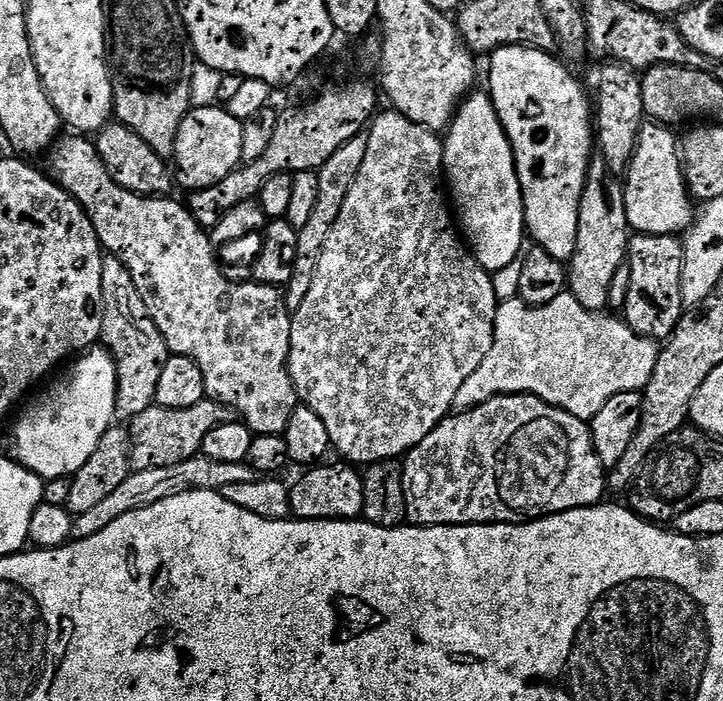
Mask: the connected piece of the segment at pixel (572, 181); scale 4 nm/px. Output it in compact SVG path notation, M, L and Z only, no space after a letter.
M506 46L500 48L497 52L491 53L488 64L488 85L487 91L492 97L492 104L496 108L498 118L502 122L504 132L508 135L508 141L512 143L512 153L516 159L516 169L518 170L518 182L522 186L522 198L524 199L524 226L527 235L530 237L531 243L546 253L563 262L572 260L572 255L576 249L578 242L578 210L582 202L582 190L584 183L588 177L588 166L592 162L594 155L594 108L590 103L590 96L584 93L584 88L578 81L572 77L572 72L568 68L563 68L562 65L556 61L557 57L550 52L543 52L537 48L523 48L522 46Z

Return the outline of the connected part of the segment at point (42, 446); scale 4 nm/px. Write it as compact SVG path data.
M97 346L81 355L71 365L65 380L60 380L49 392L44 392L24 413L12 432L12 440L16 443L15 459L23 468L29 468L34 475L45 482L60 480L75 476L82 466L98 450L98 442L113 427L117 419L116 414L116 362L112 359L111 352L103 346Z

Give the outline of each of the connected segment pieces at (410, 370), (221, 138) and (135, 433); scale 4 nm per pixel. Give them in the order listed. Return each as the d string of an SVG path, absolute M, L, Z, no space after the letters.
M381 111L367 129L366 162L362 162L362 170L358 170L358 178L354 178L354 186L350 186L342 202L342 210L330 230L330 238L326 238L326 246L320 251L316 273L310 277L310 283L307 285L308 293L301 298L297 308L295 305L292 312L292 349L288 369L296 387L297 397L302 401L303 407L314 410L314 414L318 414L318 418L326 422L326 430L330 430L332 448L340 451L345 456L345 461L356 466L367 466L377 464L379 460L403 457L413 448L417 448L446 419L453 411L458 390L466 382L466 378L470 378L470 374L474 374L474 370L482 366L486 354L490 354L490 346L494 346L498 307L493 273L486 271L477 262L458 231L458 224L446 195L444 145L441 137L428 128L410 122L410 118L398 111L387 111Z
M193 107L188 117L182 122L178 130L174 153L174 161L176 160L174 172L178 177L179 187L181 184L182 187L188 188L187 190L209 188L222 182L241 167L245 159L244 128L242 126L244 124L239 115L231 116L226 109L220 107Z
M205 398L198 406L190 406L186 410L170 410L169 408L150 407L130 421L132 438L132 467L135 471L158 470L166 466L178 466L178 462L186 462L200 452L202 442L210 430L219 424L227 424L230 412L225 405Z

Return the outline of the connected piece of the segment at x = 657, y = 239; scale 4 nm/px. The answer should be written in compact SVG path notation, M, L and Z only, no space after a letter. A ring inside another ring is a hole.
M636 234L628 246L628 268L632 274L630 290L630 319L638 330L652 336L675 337L683 333L689 319L684 297L684 275L686 274L684 241L679 235Z

